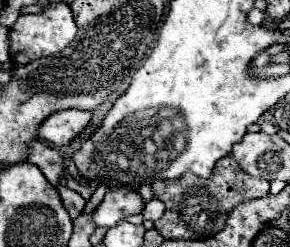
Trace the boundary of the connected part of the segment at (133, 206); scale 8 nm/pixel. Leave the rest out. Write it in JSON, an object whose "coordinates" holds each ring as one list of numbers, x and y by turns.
{"coordinates":[[110,187,102,203,94,211,94,223,98,227,114,227,128,215,140,213,144,209,144,199,132,187]]}

